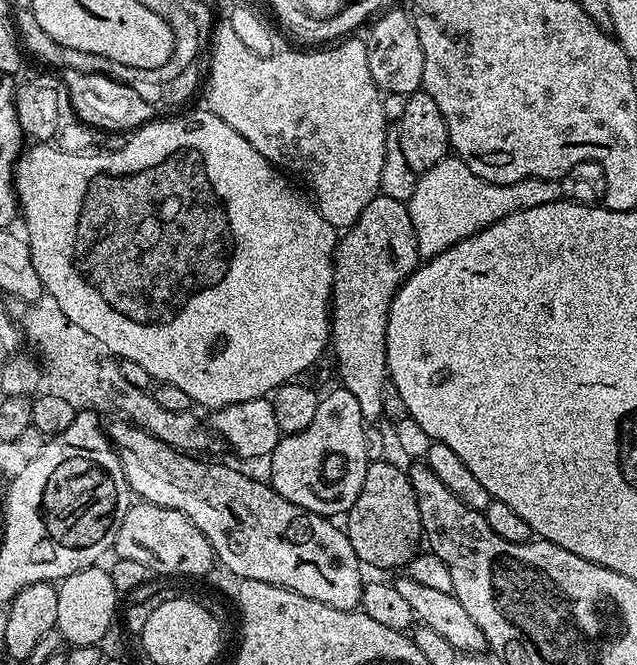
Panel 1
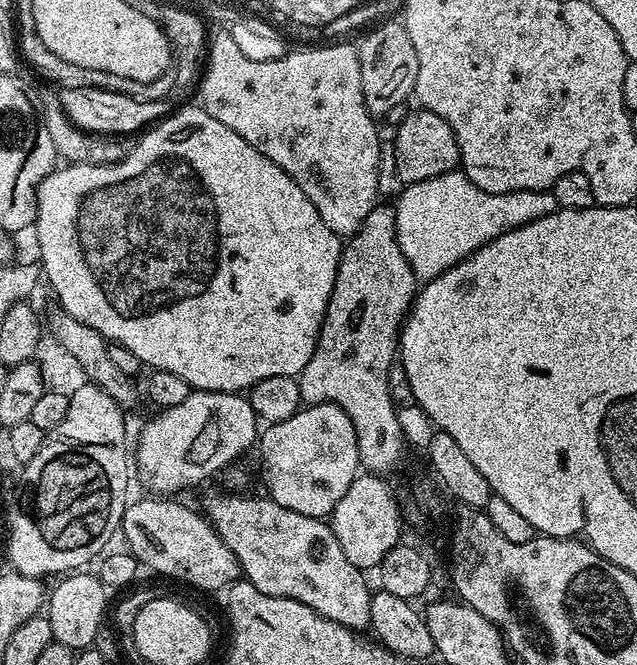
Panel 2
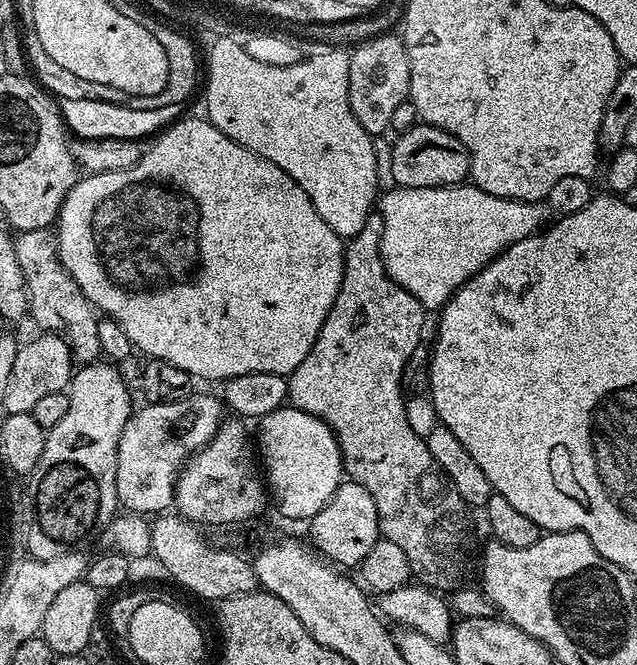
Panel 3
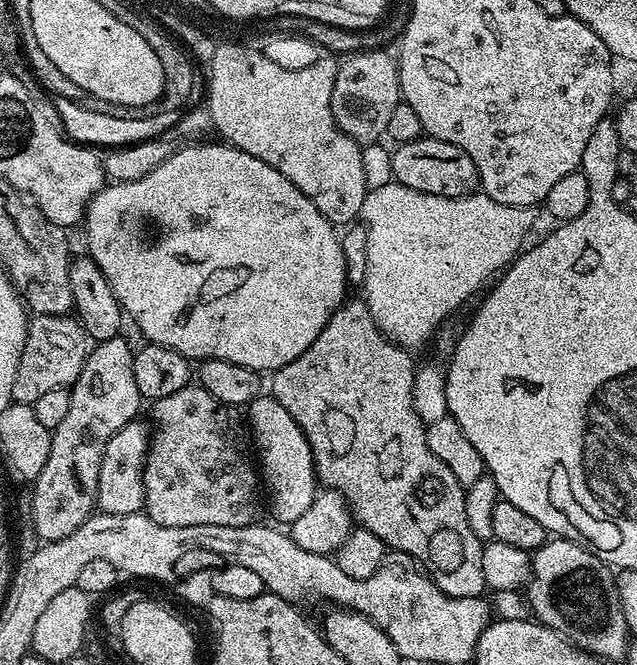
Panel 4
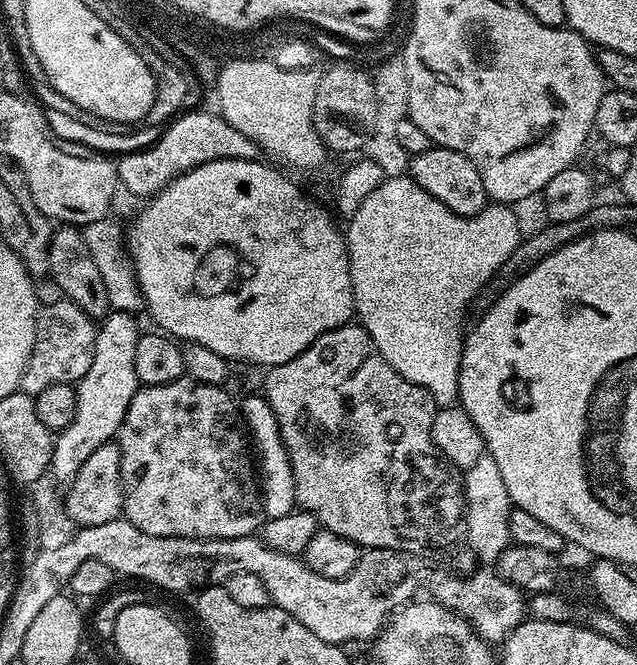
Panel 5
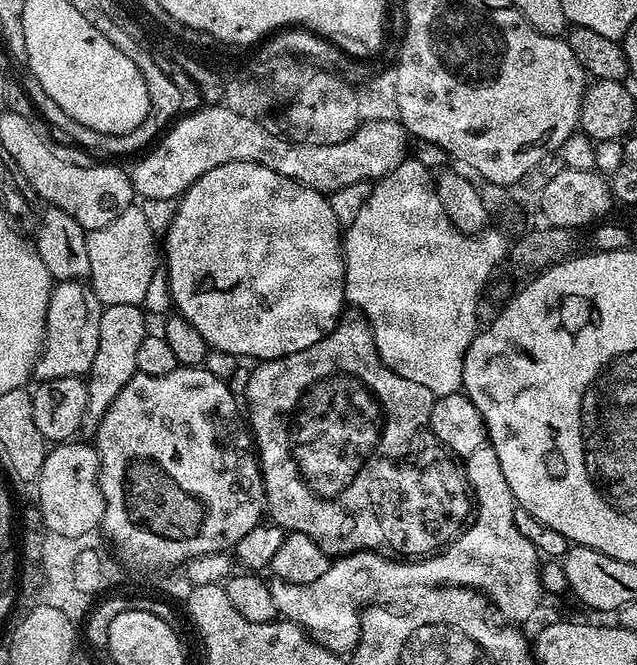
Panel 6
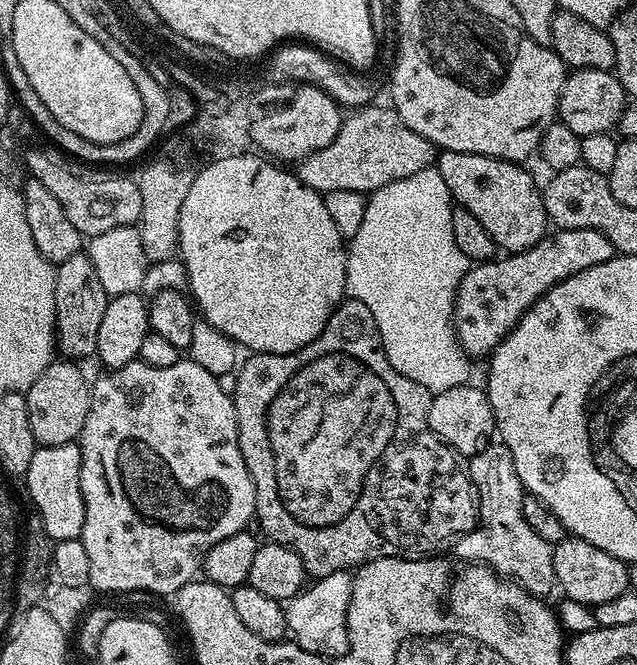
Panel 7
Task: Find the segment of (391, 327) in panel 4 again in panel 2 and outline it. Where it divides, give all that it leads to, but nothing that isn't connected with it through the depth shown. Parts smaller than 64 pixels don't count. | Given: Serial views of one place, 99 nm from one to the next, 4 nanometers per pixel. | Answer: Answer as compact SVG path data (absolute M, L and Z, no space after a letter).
M462 170L438 174L438 178L426 178L404 186L395 197L394 207L396 241L420 282L442 275L470 253L486 246L486 242L557 209L556 199L550 190L490 194L474 186Z

